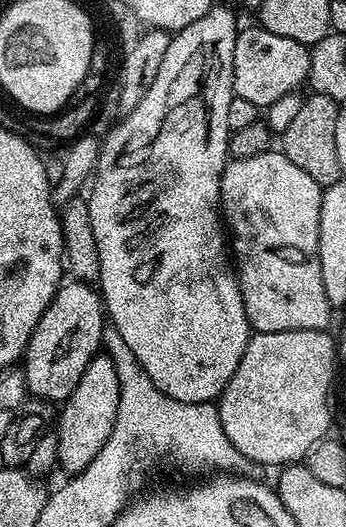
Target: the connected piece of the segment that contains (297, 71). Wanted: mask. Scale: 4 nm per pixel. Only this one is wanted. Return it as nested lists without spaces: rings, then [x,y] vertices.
[[[252,24],[238,29],[233,53],[233,92],[236,97],[247,100],[259,108],[268,108],[283,96],[300,91],[309,80],[309,47],[295,40],[287,40],[287,36],[275,36],[275,32],[267,32],[260,24]]]

